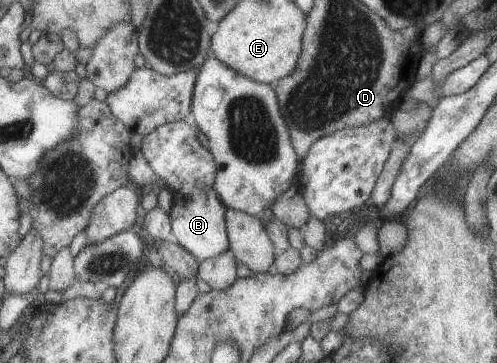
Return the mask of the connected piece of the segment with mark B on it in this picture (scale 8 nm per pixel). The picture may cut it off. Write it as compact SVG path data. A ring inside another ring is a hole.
M191 121L166 123L156 127L151 133L142 136L140 152L148 163L150 170L161 180L172 196L172 207L169 213L171 231L175 242L196 260L208 260L229 249L225 229L225 206L219 201L214 190L216 167L210 153L198 143L194 131L190 128Z

